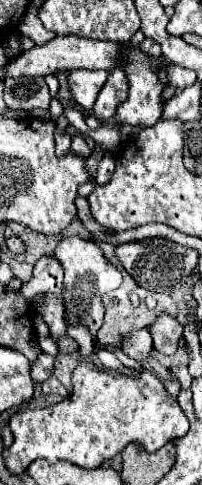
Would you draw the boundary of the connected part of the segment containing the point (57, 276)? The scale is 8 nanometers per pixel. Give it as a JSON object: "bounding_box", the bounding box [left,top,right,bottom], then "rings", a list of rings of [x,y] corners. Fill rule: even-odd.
{"bounding_box":[21,256,65,302],"rings":[[[55,256],[39,258],[39,262],[35,264],[35,270],[33,270],[33,278],[21,288],[21,294],[27,300],[31,300],[31,296],[35,296],[35,294],[53,294],[61,302],[65,302],[63,272],[61,272],[61,266],[57,264]]]}

